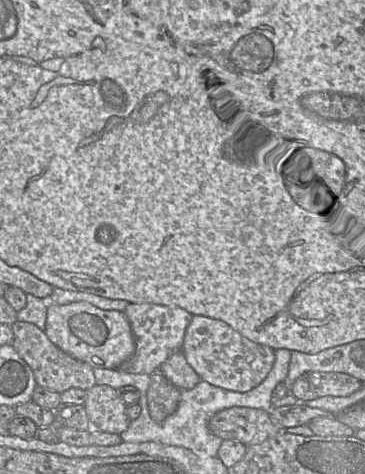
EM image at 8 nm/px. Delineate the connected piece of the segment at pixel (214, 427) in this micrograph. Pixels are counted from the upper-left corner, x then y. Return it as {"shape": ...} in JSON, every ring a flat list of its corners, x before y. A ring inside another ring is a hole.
{"shape":[[237,406,212,415,208,428,223,440,237,440,246,446,281,431,272,421,270,410]]}

